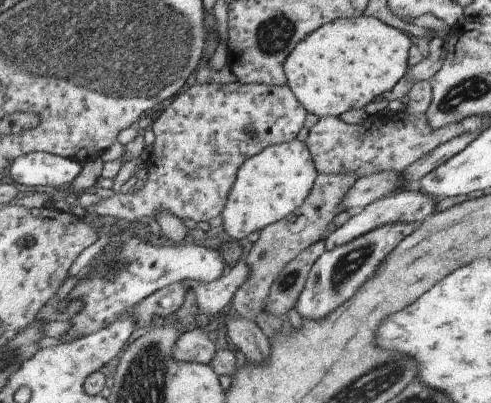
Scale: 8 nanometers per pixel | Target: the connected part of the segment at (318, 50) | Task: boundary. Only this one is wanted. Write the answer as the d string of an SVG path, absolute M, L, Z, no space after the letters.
M362 16L337 19L324 24L301 40L285 62L288 85L293 89L301 104L319 118L340 117L353 109L362 109L381 94L393 90L409 70L409 58L415 48L415 39L405 31L389 26L381 19Z

